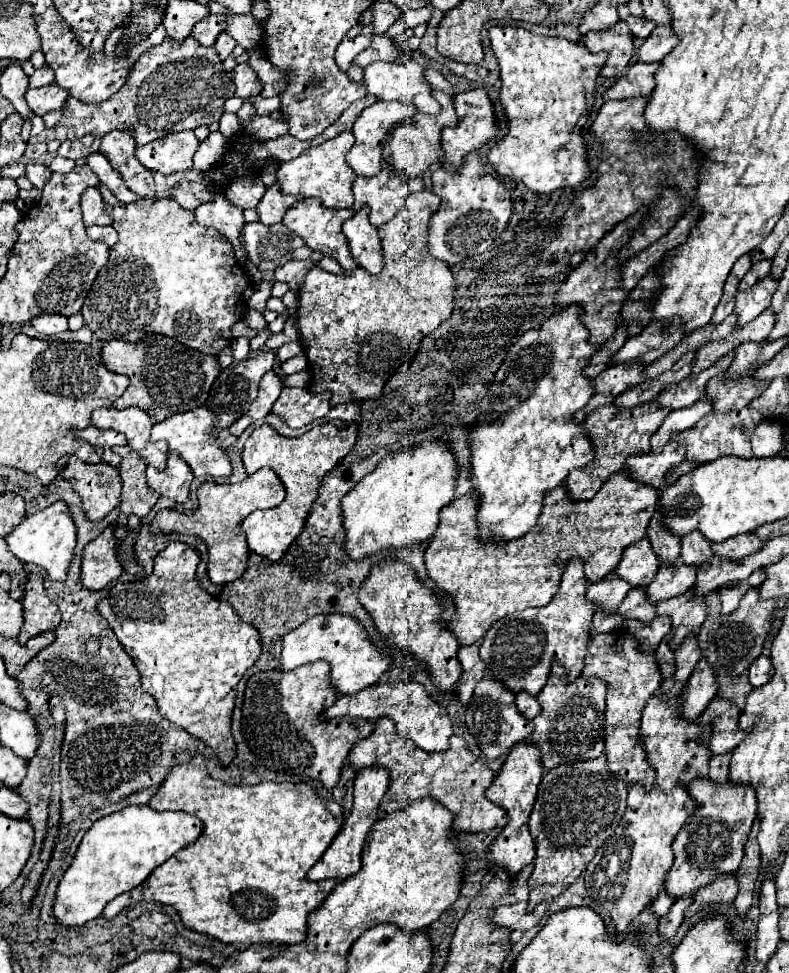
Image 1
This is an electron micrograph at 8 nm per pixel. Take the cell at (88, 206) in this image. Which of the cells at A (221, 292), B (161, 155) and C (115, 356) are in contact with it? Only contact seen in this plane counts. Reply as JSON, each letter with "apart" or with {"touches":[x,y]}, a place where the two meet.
{"A":{"touches":[107,214]},"B":"apart","C":"apart"}

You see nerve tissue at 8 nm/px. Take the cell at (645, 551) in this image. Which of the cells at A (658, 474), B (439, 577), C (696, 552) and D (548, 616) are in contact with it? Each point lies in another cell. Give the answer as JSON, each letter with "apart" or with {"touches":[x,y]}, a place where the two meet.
{"A":"apart","B":{"touches":[625,548]},"C":"apart","D":"apart"}

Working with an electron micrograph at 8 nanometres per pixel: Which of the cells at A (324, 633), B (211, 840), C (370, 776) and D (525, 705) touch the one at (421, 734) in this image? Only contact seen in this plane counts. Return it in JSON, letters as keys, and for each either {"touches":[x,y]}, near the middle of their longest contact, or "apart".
{"A":{"touches":[358,691]},"B":"apart","C":"apart","D":"apart"}

